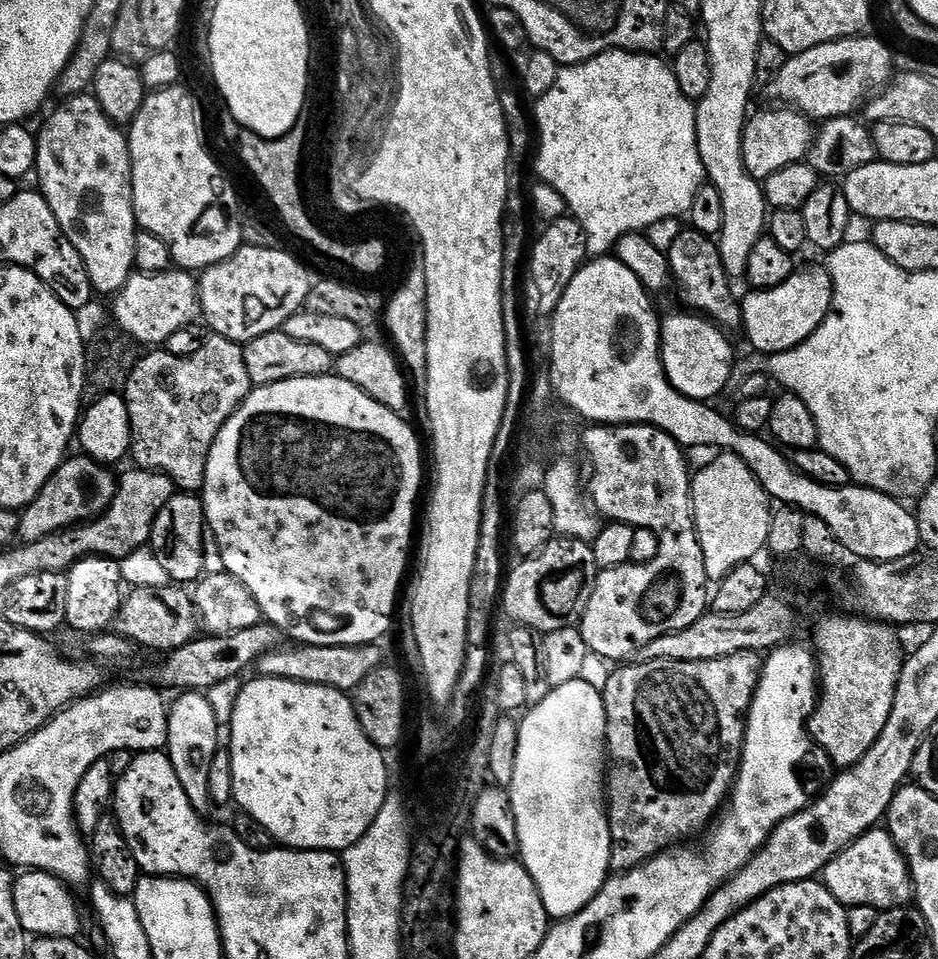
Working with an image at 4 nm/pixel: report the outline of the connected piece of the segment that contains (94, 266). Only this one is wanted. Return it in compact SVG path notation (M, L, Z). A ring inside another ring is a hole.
M91 94L70 96L67 97L63 103L64 105L45 122L44 129L39 129L36 137L38 154L36 155L34 176L35 179L40 179L38 191L40 195L46 198L50 210L54 210L54 218L58 218L58 226L62 226L62 234L66 234L66 238L70 238L70 242L74 242L78 254L82 254L82 262L90 274L90 282L92 283L93 289L95 289L99 295L101 292L102 295L108 296L107 298L112 298L123 291L126 282L133 276L136 266L134 262L134 238L138 231L138 221L136 219L136 211L134 210L134 202L132 201L132 159L130 158L128 137L125 129L121 127L121 125L115 124L110 118L106 118L106 114L102 110L102 106L98 106L95 96Z

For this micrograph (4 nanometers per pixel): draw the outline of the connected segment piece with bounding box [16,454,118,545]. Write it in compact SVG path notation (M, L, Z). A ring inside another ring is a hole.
M74 456L65 459L60 469L46 482L46 486L42 486L42 490L32 499L32 503L23 509L16 539L19 545L33 544L66 528L88 523L104 515L114 502L118 480L112 477L113 469L91 460L89 456Z

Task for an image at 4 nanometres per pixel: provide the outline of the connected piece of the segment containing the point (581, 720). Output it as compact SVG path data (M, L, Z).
M581 678L575 680L574 682L566 682L566 686L558 686L557 688L552 689L551 692L546 694L546 698L542 698L542 702L538 705L529 707L527 709L526 715L528 717L523 717L520 720L520 733L518 734L518 762L514 762L514 782L510 789L510 795L512 797L512 805L514 806L514 818L516 819L516 825L518 826L518 842L520 843L520 855L519 859L522 861L524 868L530 874L530 878L534 878L536 883L536 889L540 892L540 897L542 898L542 906L546 906L549 917L553 921L559 922L562 920L569 920L571 916L576 916L584 907L591 902L595 896L600 893L606 881L610 876L610 869L612 863L610 862L610 846L612 845L612 839L610 838L610 826L608 825L608 806L606 803L606 757L608 754L608 731L606 730L606 710L604 709L604 698L599 687L596 688L594 685L588 681L588 678Z

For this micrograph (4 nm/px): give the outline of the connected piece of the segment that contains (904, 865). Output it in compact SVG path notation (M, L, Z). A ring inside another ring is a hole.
M883 827L871 828L858 837L854 843L825 866L822 884L830 894L848 908L870 906L877 910L899 908L913 903L914 889L912 875L904 853L894 842L894 838Z

